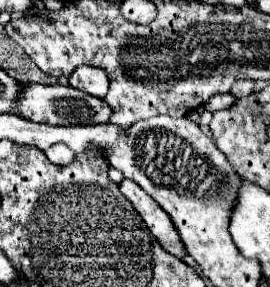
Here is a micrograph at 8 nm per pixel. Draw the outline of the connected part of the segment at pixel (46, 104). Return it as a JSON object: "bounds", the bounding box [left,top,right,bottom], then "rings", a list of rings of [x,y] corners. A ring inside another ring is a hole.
{"bounds":[17,84,111,126],"rings":[[[27,84],[25,86],[25,108],[17,112],[33,122],[45,122],[45,124],[57,124],[57,126],[75,126],[75,124],[105,124],[111,118],[111,108],[105,104],[105,100],[97,96],[89,96],[81,90],[75,90],[71,86],[61,84]]]}

